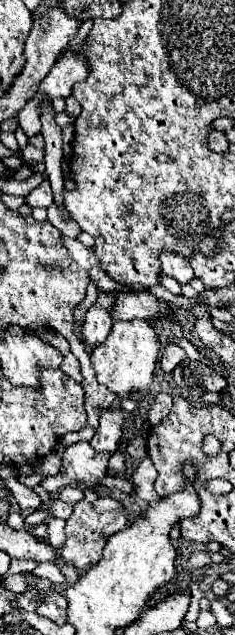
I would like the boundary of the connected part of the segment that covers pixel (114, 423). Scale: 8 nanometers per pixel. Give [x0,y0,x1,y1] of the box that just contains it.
[91,408,125,454]

